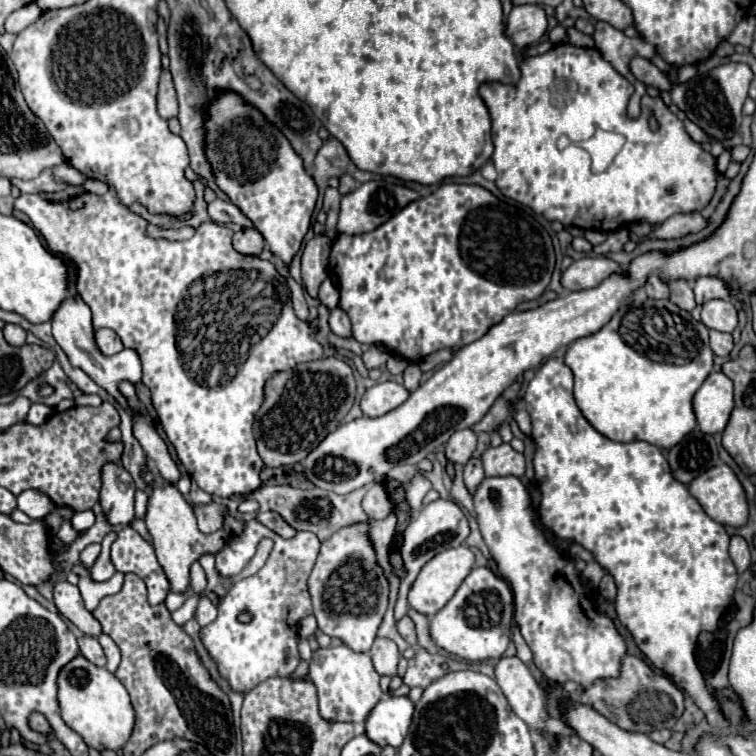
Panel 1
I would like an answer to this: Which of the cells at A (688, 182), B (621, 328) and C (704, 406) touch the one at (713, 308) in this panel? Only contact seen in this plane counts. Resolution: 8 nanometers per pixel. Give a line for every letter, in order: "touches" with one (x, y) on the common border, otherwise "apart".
A: apart
B: touches (703, 325)
C: apart

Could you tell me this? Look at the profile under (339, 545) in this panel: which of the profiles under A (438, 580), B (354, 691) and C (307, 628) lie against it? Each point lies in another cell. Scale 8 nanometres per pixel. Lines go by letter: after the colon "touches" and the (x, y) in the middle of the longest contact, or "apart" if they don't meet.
A: apart
B: touches (353, 649)
C: touches (316, 621)

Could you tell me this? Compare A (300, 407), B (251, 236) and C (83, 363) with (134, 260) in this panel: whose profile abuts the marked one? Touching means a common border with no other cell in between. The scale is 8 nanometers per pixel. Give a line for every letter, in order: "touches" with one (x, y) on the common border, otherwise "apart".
A: touches (263, 402)
B: touches (237, 250)
C: touches (89, 309)

